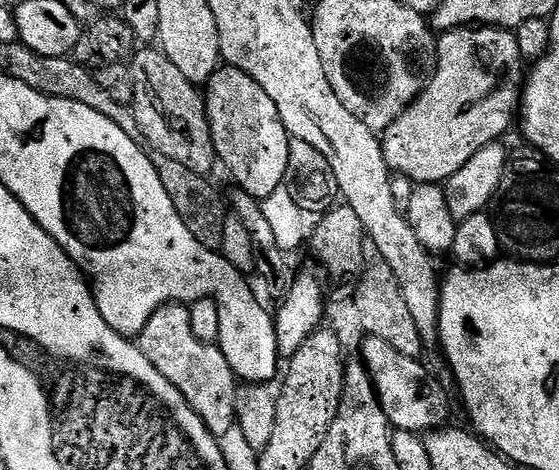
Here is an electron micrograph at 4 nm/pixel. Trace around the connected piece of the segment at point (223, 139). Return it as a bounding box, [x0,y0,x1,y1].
[204,68,290,200]

